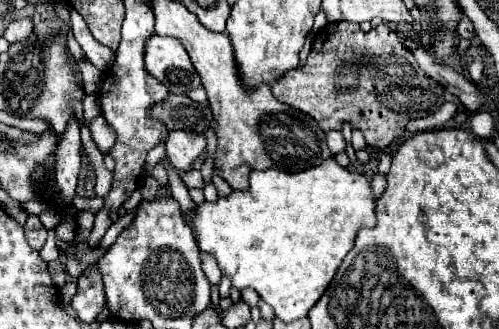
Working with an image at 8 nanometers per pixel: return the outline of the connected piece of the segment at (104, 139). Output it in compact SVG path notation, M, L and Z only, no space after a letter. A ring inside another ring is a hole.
M97 116L89 122L89 130L93 136L93 142L97 144L97 148L107 154L109 148L115 144L115 130L111 124L107 124L107 120L103 116Z

